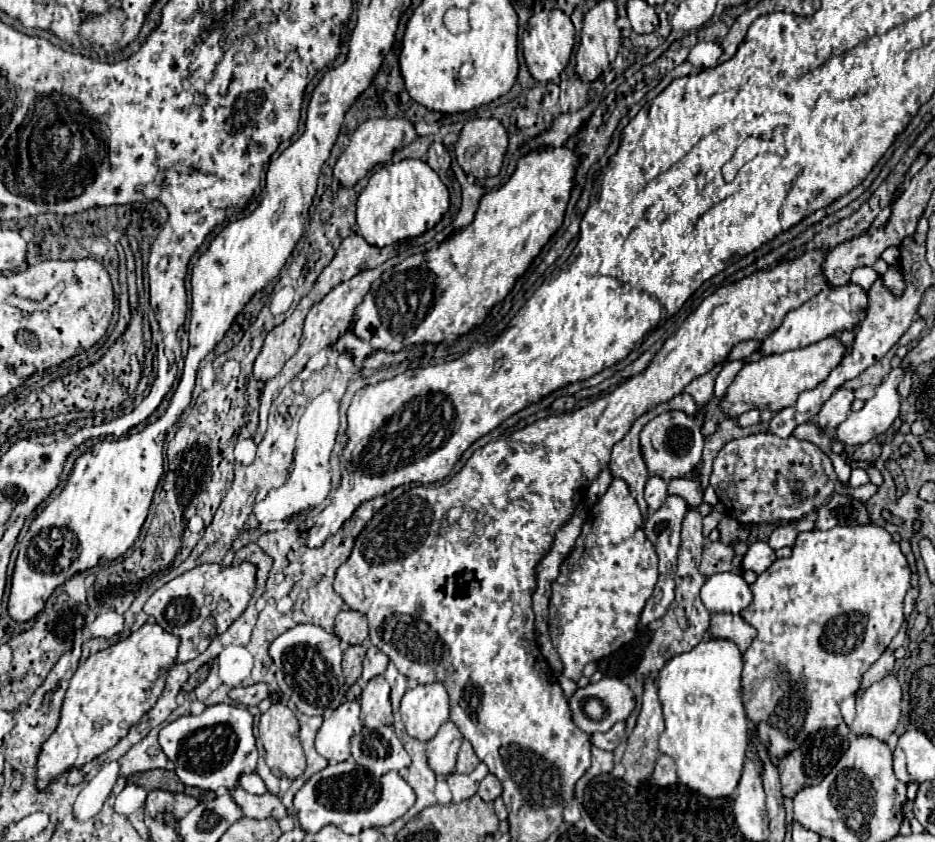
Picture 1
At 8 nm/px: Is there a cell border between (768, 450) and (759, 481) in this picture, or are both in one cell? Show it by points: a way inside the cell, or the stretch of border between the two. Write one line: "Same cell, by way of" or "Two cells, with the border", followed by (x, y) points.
Same cell, by way of (766, 470)

